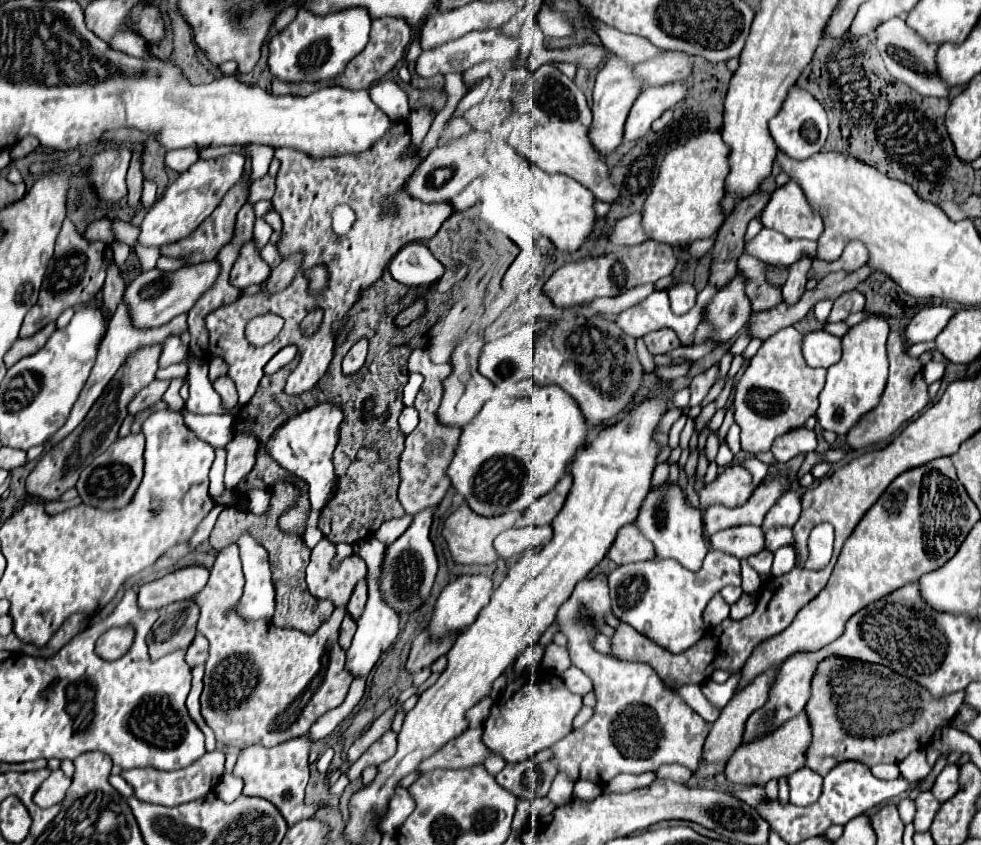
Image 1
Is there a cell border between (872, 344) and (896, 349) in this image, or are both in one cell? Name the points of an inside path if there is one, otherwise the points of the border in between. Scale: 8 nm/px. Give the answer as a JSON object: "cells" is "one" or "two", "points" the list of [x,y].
{"cells":"two","points":[[858,423],[864,415],[876,409],[884,393],[887,378],[889,377],[889,359],[887,358],[886,344],[891,331]]}

